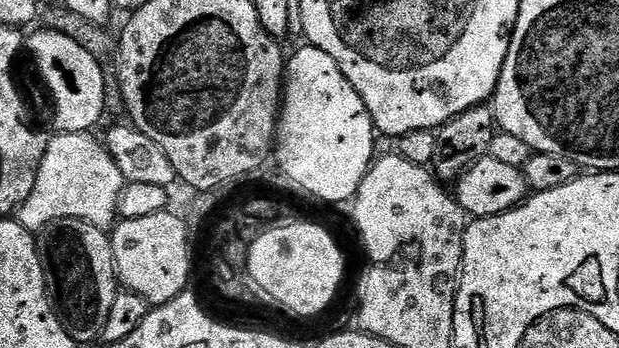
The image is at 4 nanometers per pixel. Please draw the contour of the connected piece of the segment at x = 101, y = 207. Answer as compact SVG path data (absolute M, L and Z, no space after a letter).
M94 132L54 134L47 143L47 150L41 159L41 167L37 171L37 183L33 183L33 191L29 191L29 199L19 206L17 220L20 225L32 231L44 229L57 219L81 219L93 227L104 231L110 230L119 217L119 200L125 184L121 175L121 167L113 163L106 144L95 138Z

